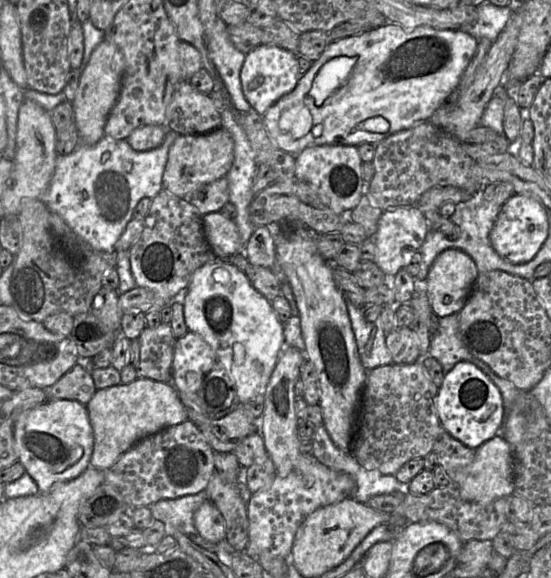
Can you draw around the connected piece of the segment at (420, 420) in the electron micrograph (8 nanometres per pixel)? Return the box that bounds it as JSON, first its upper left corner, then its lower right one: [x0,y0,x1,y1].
[352,361,475,486]

